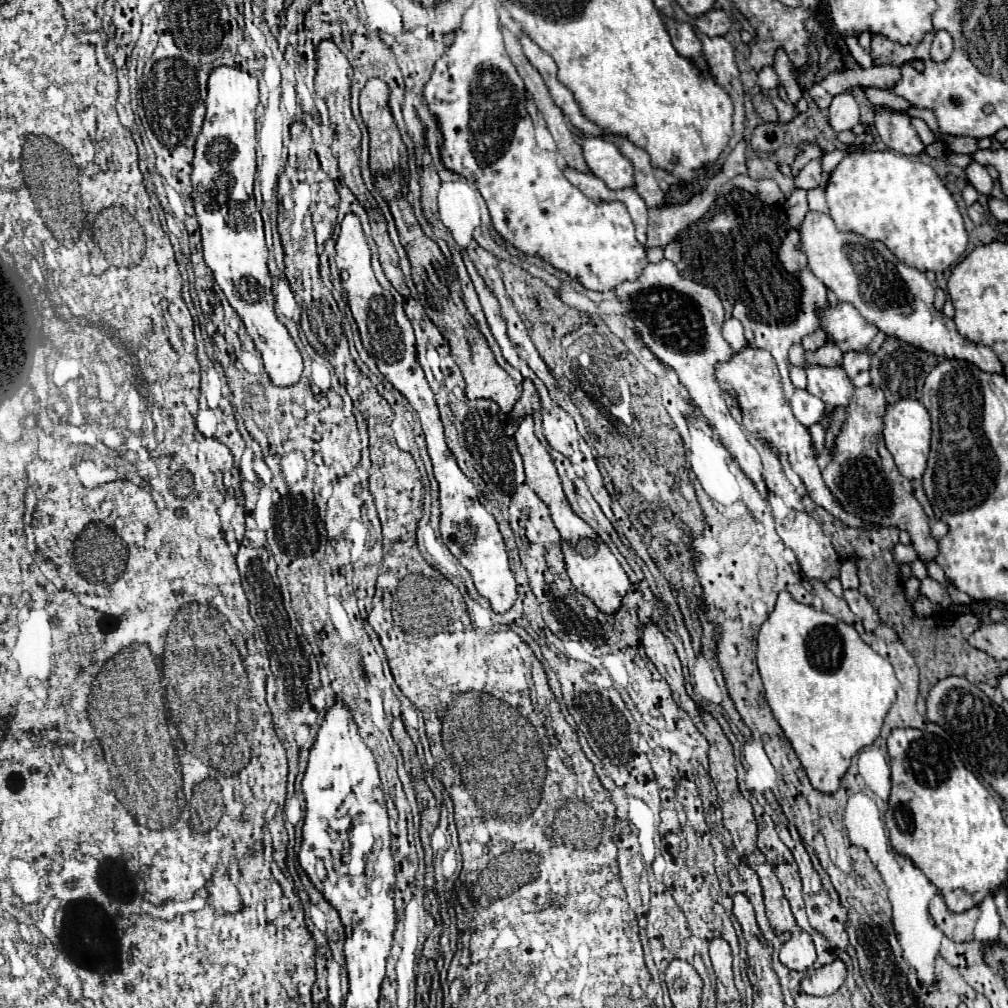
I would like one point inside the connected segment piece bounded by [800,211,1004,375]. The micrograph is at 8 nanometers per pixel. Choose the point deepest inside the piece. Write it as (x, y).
(897, 298)

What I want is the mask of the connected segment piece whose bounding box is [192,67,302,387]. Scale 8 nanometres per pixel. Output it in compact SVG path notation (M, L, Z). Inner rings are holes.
M216 67L208 79L208 97L206 97L206 119L202 131L194 145L194 161L192 161L192 201L196 209L196 217L202 233L202 251L204 261L212 269L216 283L224 291L232 309L240 315L246 325L248 335L252 337L256 351L264 359L264 369L274 385L292 387L300 381L302 375L302 355L292 341L286 327L274 315L274 297L272 297L272 281L266 267L268 249L264 243L264 227L260 211L254 205L252 185L256 173L256 107L258 107L258 81L234 67Z

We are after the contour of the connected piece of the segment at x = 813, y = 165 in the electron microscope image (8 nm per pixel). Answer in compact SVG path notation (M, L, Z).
M810 161L795 177L795 185L800 189L814 189L820 185L820 175L822 175L820 161Z

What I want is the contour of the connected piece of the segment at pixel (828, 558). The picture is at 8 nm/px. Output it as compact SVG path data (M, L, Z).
M790 511L784 519L776 519L776 533L784 541L784 545L794 551L806 577L818 579L822 583L830 581L832 577L838 577L840 557L836 555L836 551L830 543L830 537L826 537L822 531L822 525L816 523L812 517L808 517L804 511Z

